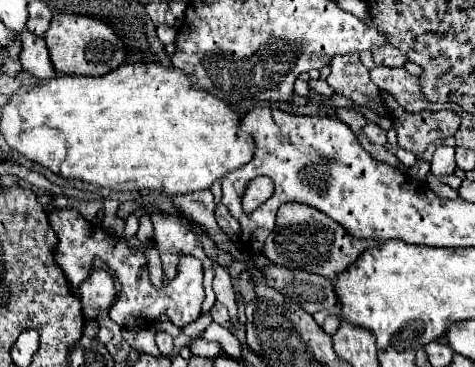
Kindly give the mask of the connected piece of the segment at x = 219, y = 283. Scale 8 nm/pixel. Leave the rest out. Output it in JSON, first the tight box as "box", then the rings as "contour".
{"box":[213,270,237,319],"contour":[[[214,270],[214,272],[213,290],[216,300],[226,306],[231,319],[235,319],[237,317],[237,307],[231,278],[226,270]]]}

